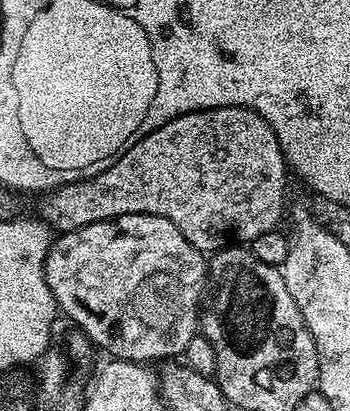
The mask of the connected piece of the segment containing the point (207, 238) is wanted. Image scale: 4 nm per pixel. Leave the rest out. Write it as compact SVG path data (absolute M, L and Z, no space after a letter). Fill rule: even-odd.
M240 106L195 110L191 114L177 116L173 120L169 120L161 128L157 128L141 140L137 140L137 144L124 150L123 155L105 172L92 178L85 178L82 182L71 182L68 186L60 186L57 190L44 193L42 195L43 203L40 204L37 214L48 226L61 232L76 230L94 222L104 222L126 214L156 214L157 216L165 216L165 220L173 220L173 224L177 224L177 232L181 232L181 236L185 236L185 240L189 240L191 246L196 246L198 250L204 252L211 252L232 240L249 244L257 236L261 236L261 232L269 232L280 225L279 221L283 218L283 197L287 194L287 174L289 175L289 167L283 160L283 153L277 144L277 136L273 132L273 128L269 128L269 124L256 110Z

